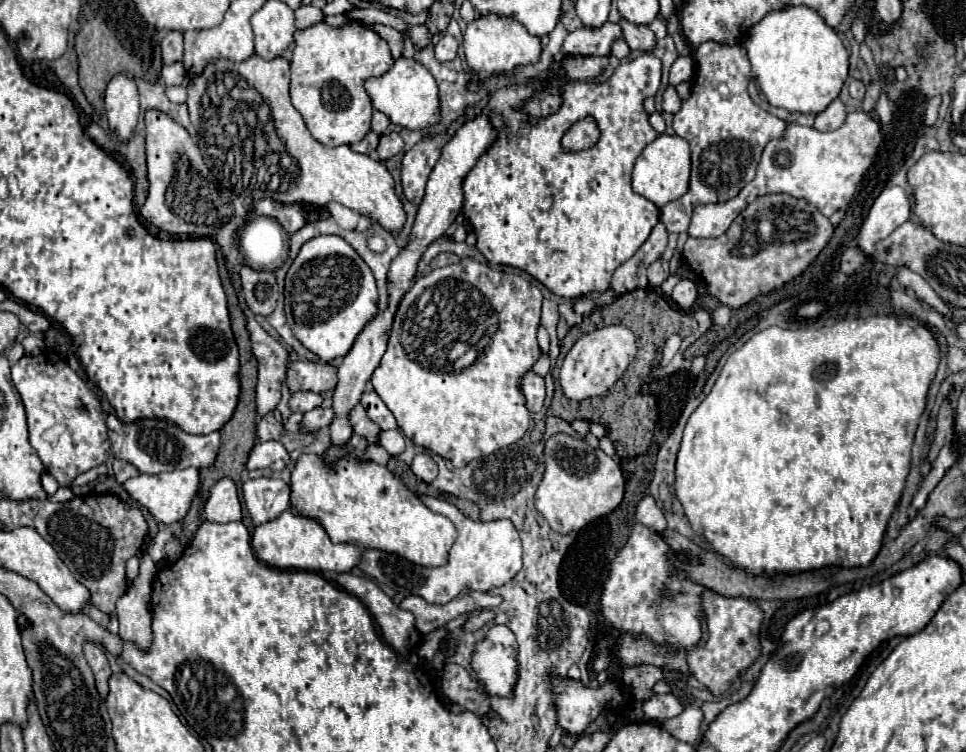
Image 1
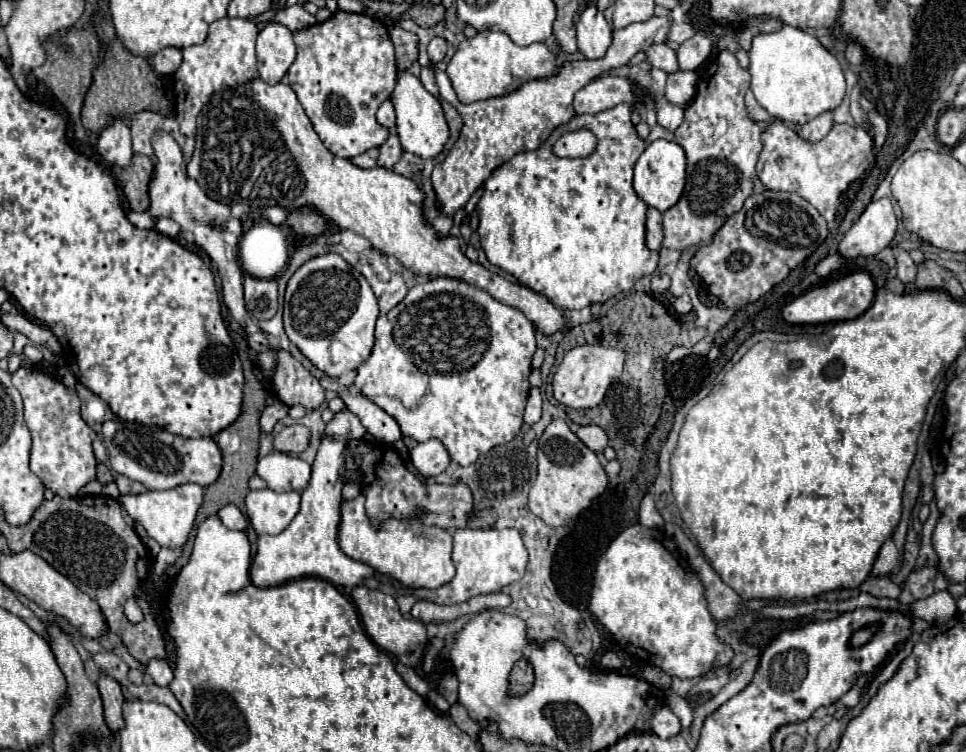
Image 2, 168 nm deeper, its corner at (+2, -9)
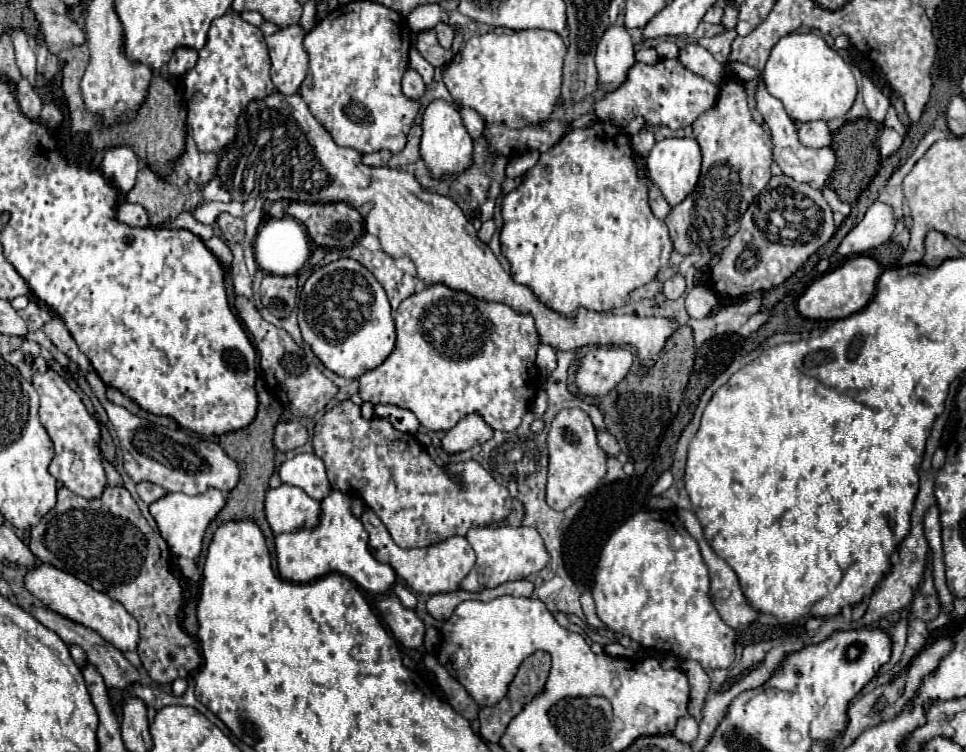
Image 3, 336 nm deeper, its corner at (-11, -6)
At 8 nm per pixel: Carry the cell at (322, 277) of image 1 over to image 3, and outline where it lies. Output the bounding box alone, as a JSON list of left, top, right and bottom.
[298,258,394,378]

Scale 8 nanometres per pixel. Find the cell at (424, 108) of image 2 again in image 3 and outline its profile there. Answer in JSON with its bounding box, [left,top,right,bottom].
[420,100,472,176]

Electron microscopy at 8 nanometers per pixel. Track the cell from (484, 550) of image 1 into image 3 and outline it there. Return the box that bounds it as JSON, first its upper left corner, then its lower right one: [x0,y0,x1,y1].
[460,526,550,592]

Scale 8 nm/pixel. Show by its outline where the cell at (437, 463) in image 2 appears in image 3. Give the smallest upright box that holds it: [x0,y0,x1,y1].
[440,416,494,454]

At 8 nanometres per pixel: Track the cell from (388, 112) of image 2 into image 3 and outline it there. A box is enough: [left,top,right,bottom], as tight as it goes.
[402,68,424,100]

